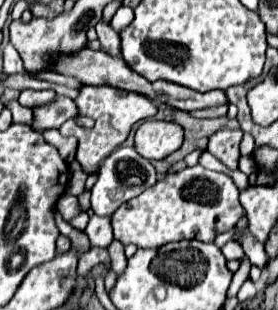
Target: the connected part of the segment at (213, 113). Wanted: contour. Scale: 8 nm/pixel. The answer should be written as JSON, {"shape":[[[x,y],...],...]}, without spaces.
{"shape":[[[222,105],[222,107],[210,107],[210,109],[190,111],[190,115],[198,117],[198,119],[212,119],[212,117],[224,117],[226,111],[228,111],[228,105]]]}

